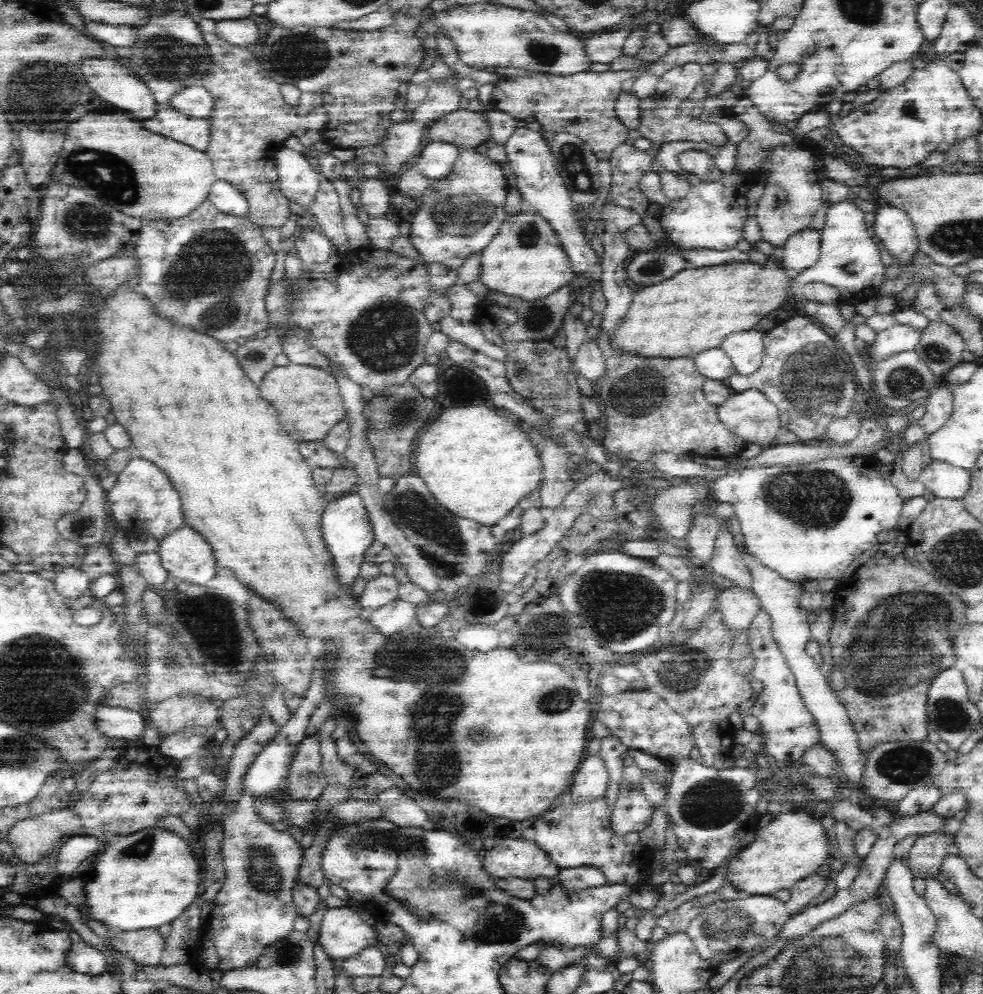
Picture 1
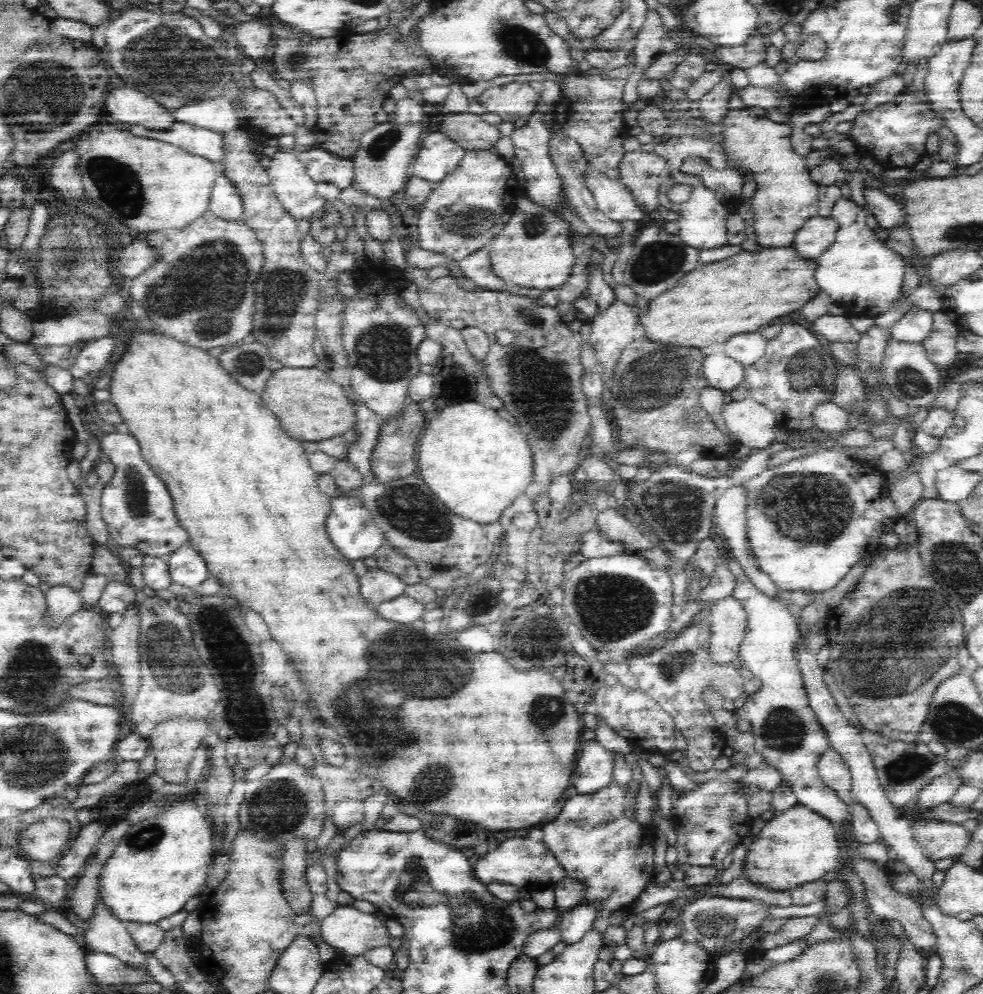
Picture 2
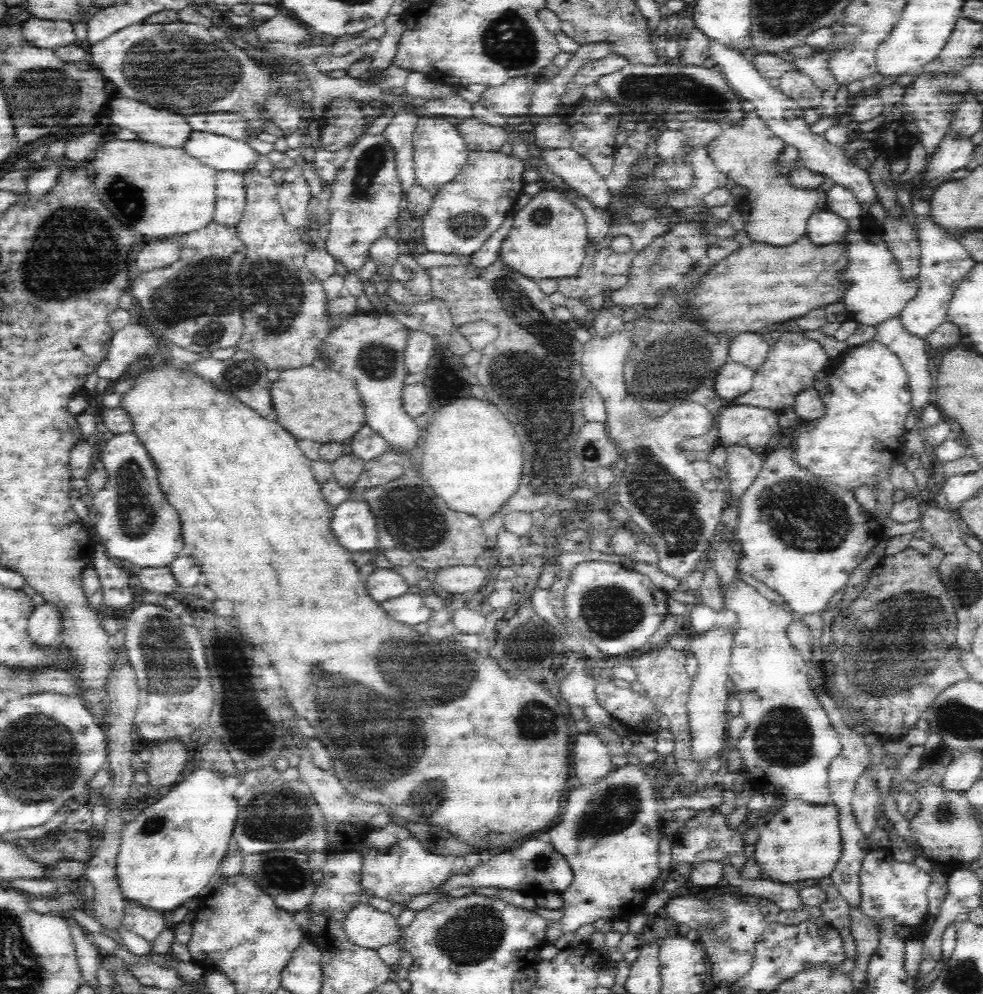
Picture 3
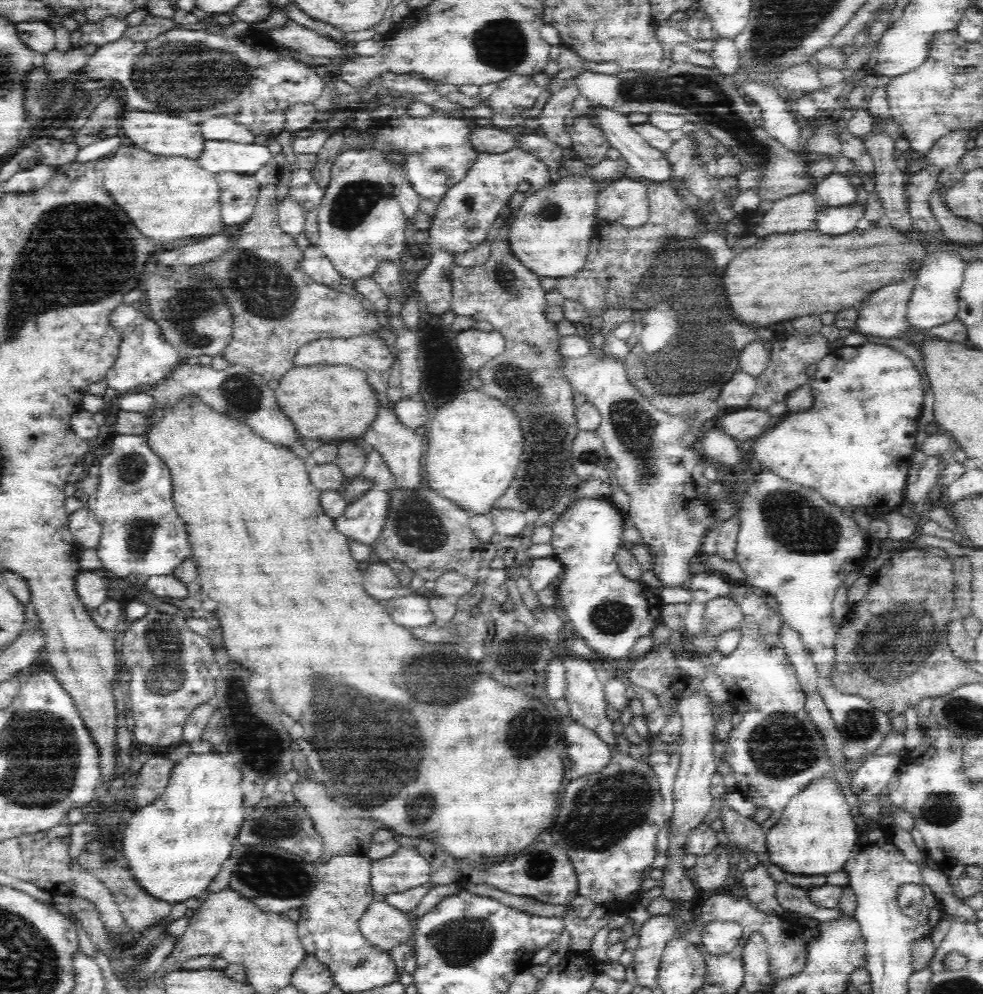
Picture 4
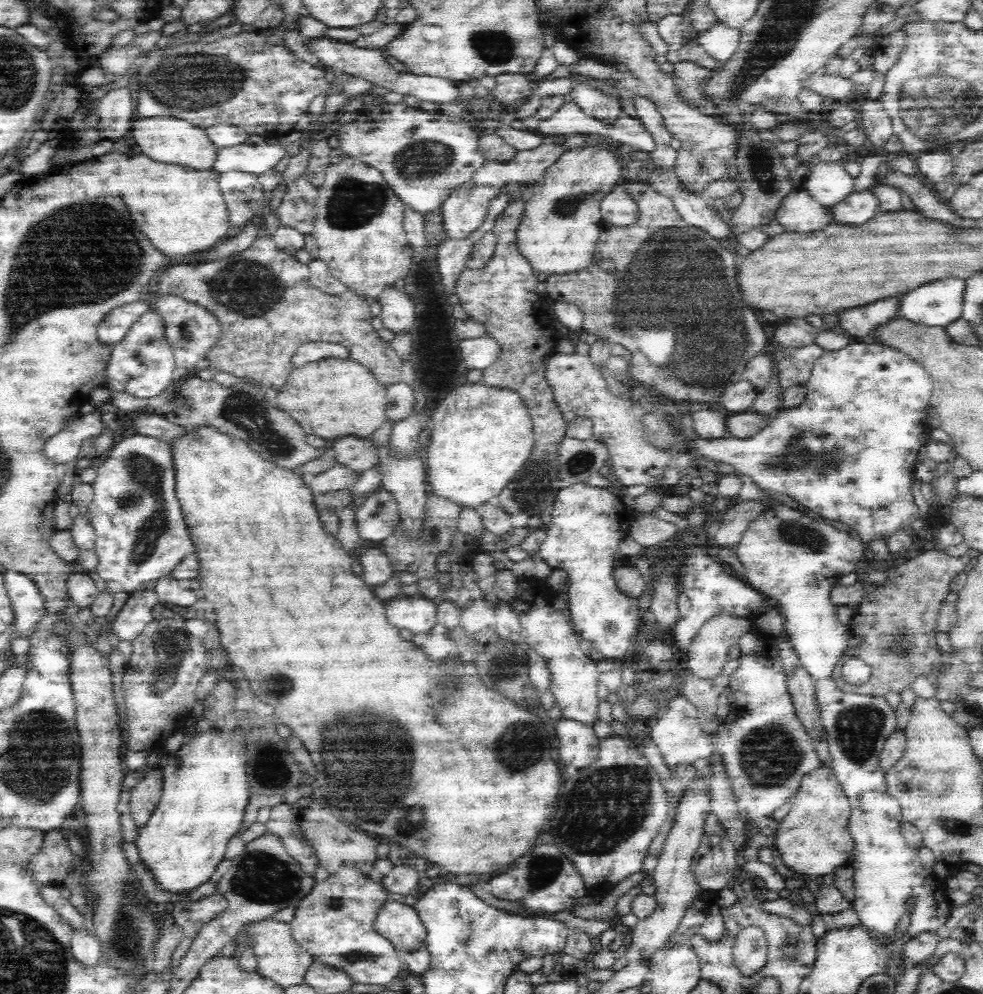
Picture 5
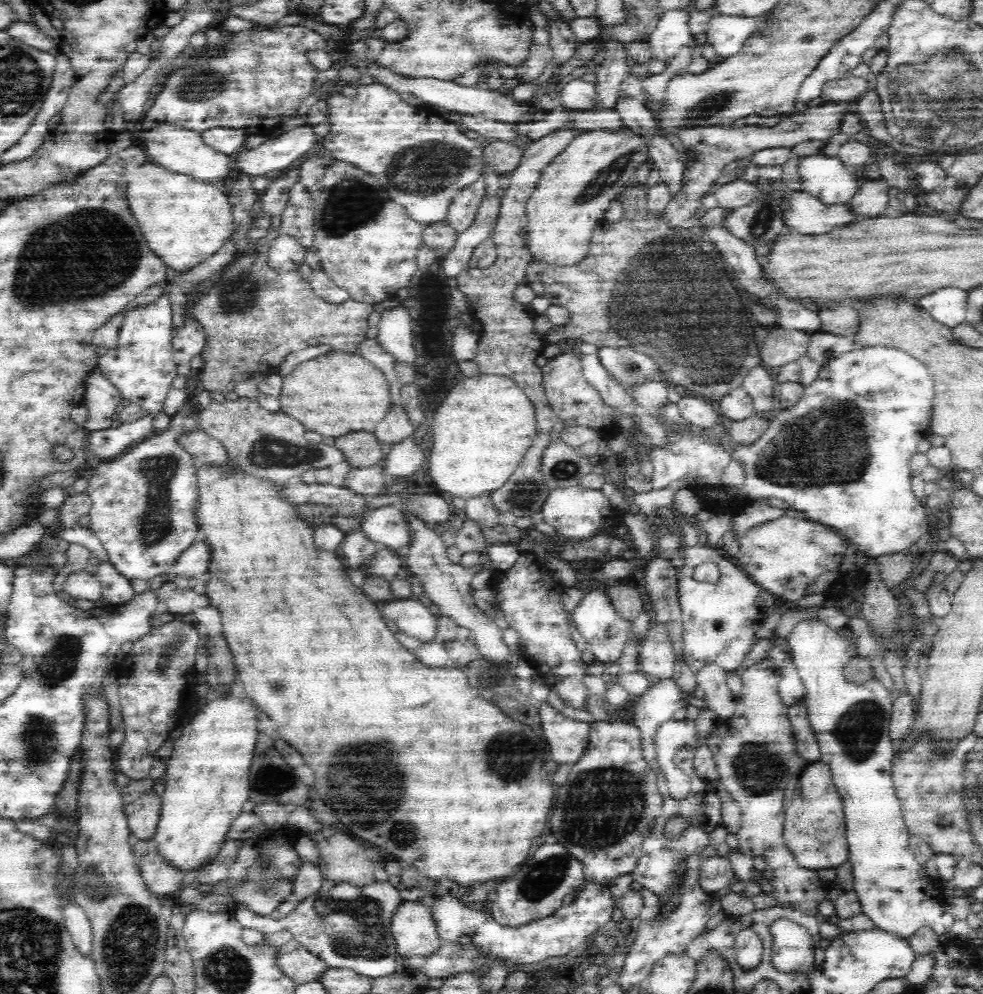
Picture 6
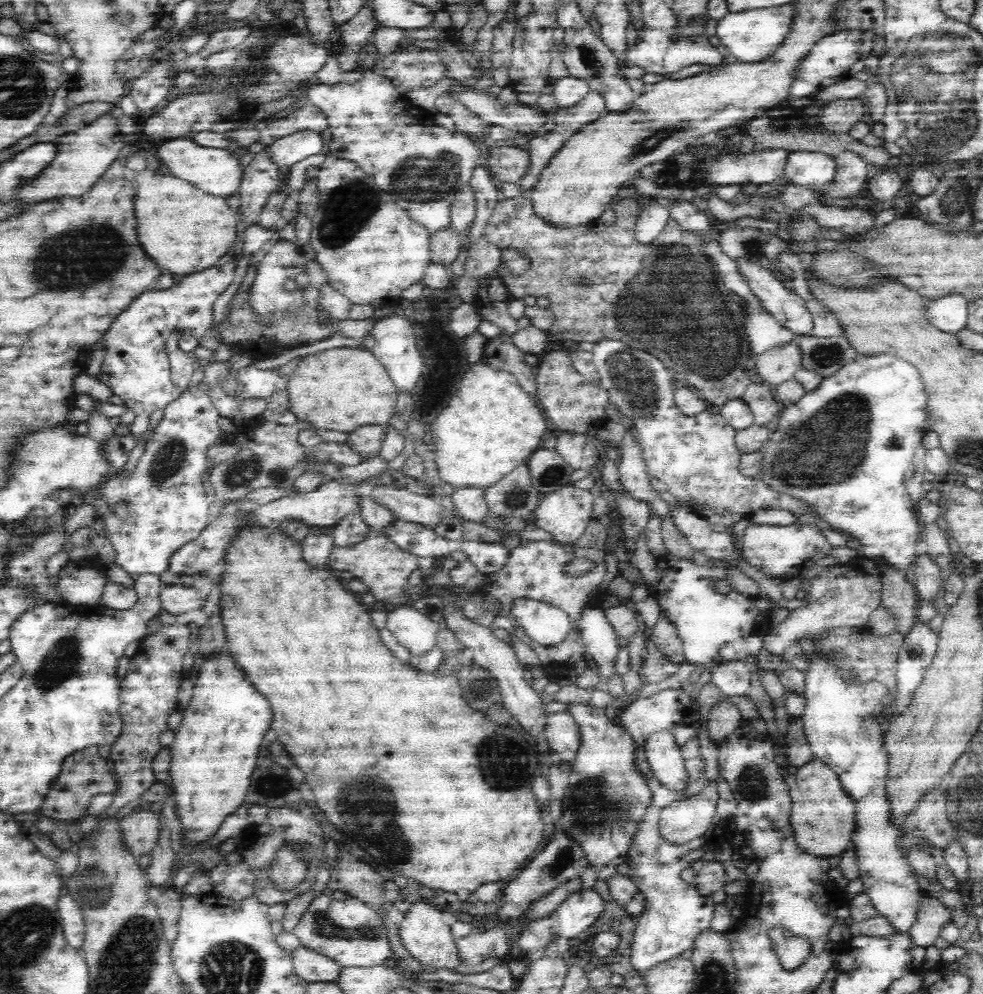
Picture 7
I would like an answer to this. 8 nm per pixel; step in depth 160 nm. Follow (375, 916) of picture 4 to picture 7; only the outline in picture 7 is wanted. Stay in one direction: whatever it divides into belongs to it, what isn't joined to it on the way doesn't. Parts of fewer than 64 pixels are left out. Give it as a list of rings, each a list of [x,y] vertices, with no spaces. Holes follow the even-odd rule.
[[[413,904],[404,915],[404,920],[399,927],[399,934],[404,948],[422,965],[428,964],[435,969],[453,970],[463,964],[458,953],[458,945],[451,935],[451,925],[446,923],[447,916],[440,908],[431,904]]]

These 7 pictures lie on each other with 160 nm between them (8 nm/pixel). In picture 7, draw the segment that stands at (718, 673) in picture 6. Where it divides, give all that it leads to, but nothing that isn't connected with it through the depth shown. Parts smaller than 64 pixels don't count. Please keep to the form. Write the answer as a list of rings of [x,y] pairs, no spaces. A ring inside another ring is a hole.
[[[720,700],[706,716],[706,728],[710,741],[717,746],[736,732],[743,722],[740,711],[730,702]]]

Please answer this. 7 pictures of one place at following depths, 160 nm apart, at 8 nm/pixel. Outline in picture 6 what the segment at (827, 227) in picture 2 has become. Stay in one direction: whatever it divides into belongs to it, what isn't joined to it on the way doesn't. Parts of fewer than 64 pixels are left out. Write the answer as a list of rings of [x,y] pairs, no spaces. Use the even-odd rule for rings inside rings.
[[[865,177],[848,205],[854,214],[860,214],[862,218],[874,218],[886,210],[890,188],[889,184],[882,178]]]

